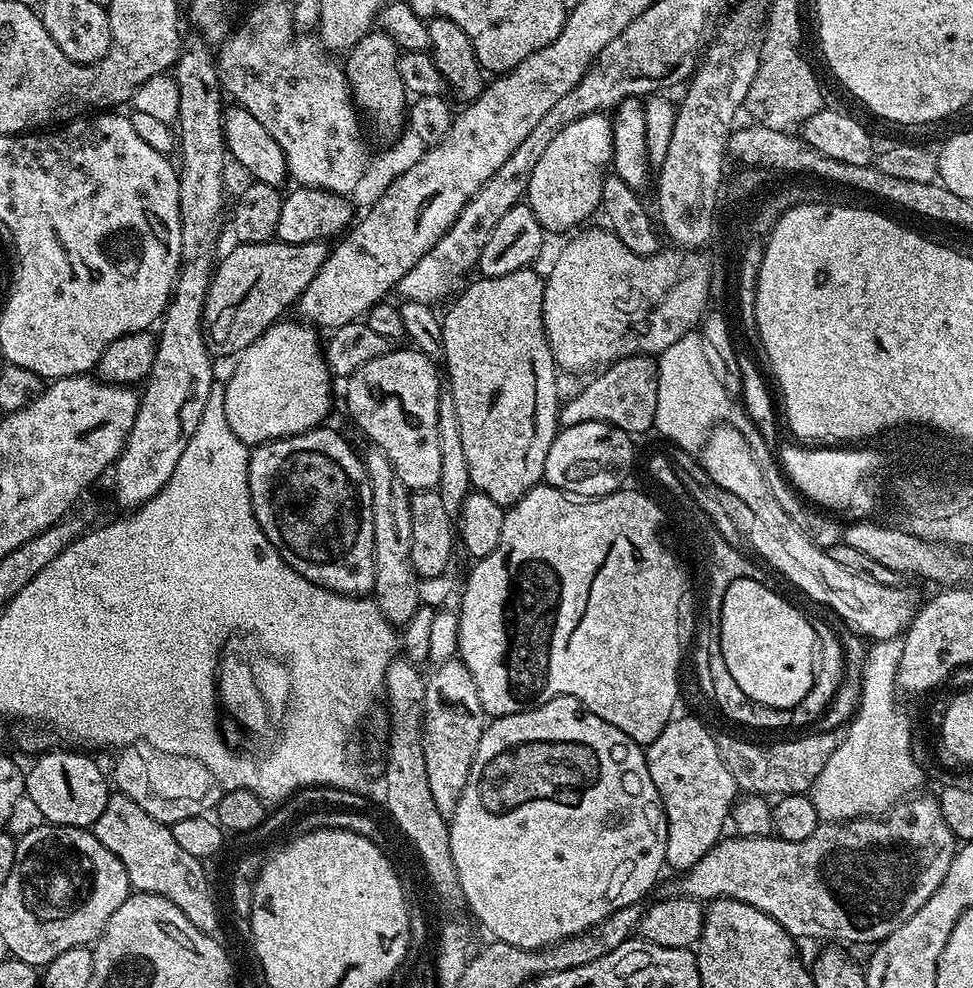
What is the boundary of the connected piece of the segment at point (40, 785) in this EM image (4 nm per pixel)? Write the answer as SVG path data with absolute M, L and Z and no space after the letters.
M60 751L42 752L33 759L36 761L32 769L27 769L24 778L27 803L32 803L49 824L91 829L98 822L102 810L106 810L110 795L109 777L104 777L103 770L90 757L80 752Z

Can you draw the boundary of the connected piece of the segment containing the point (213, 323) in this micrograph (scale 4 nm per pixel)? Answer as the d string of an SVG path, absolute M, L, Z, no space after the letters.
M275 238L267 244L236 244L233 249L215 265L200 319L206 346L216 358L235 357L281 319L310 286L310 278L318 274L330 251L322 240L287 244Z

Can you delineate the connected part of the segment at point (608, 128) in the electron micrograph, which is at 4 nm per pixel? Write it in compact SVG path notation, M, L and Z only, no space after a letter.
M603 111L591 112L589 116L570 122L560 133L555 135L554 142L544 151L542 158L535 164L530 174L526 202L534 210L534 218L544 227L545 233L568 232L579 229L583 220L588 220L601 207L603 182L606 169L612 162L612 122Z

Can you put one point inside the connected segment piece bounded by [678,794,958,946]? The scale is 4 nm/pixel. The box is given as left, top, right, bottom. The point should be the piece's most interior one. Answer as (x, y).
(857, 880)

